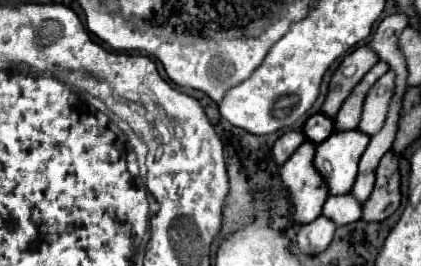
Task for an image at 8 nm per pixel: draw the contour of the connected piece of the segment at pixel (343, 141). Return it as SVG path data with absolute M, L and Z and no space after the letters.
M348 130L334 132L316 146L314 166L320 172L320 176L324 176L324 162L332 164L332 174L324 176L330 196L350 192L354 176L358 174L358 156L362 156L362 152L366 150L368 140L370 138L360 130Z

